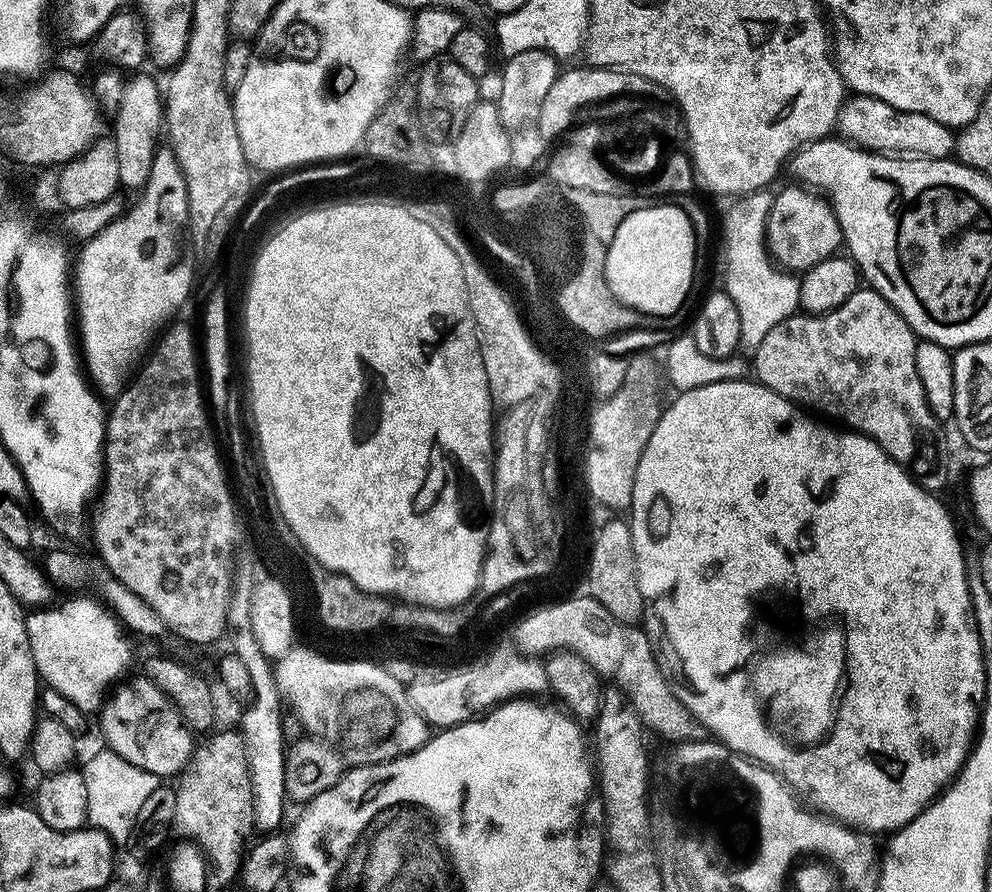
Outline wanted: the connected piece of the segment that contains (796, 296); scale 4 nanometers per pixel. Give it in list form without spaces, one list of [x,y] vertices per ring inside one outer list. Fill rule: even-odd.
[[[771,191],[753,192],[737,199],[724,220],[724,244],[728,247],[724,252],[724,264],[728,267],[724,280],[734,306],[738,306],[738,318],[742,318],[740,346],[748,354],[756,353],[774,326],[782,326],[782,322],[801,311],[800,280],[777,266],[768,250],[768,219],[773,199]]]

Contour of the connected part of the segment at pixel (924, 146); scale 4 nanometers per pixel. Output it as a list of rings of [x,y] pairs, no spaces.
[[[853,95],[840,112],[838,132],[849,144],[866,152],[879,152],[897,158],[951,160],[956,156],[957,133],[926,118],[926,114],[910,114],[896,110],[886,102],[869,96]]]

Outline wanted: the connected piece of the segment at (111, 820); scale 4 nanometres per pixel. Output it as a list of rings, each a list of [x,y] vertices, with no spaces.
[[[102,748],[90,759],[82,771],[86,778],[86,790],[89,791],[89,825],[106,833],[114,844],[123,846],[131,840],[135,830],[137,833],[139,814],[147,799],[162,786],[161,777],[138,770],[107,748]]]

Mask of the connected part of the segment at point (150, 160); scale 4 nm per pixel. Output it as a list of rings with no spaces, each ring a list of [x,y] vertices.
[[[136,74],[126,83],[126,94],[122,106],[115,113],[116,133],[114,139],[118,146],[118,170],[120,171],[121,189],[136,188],[142,190],[148,185],[150,170],[154,166],[154,157],[161,147],[162,133],[166,128],[166,100],[162,88],[148,76]]]

